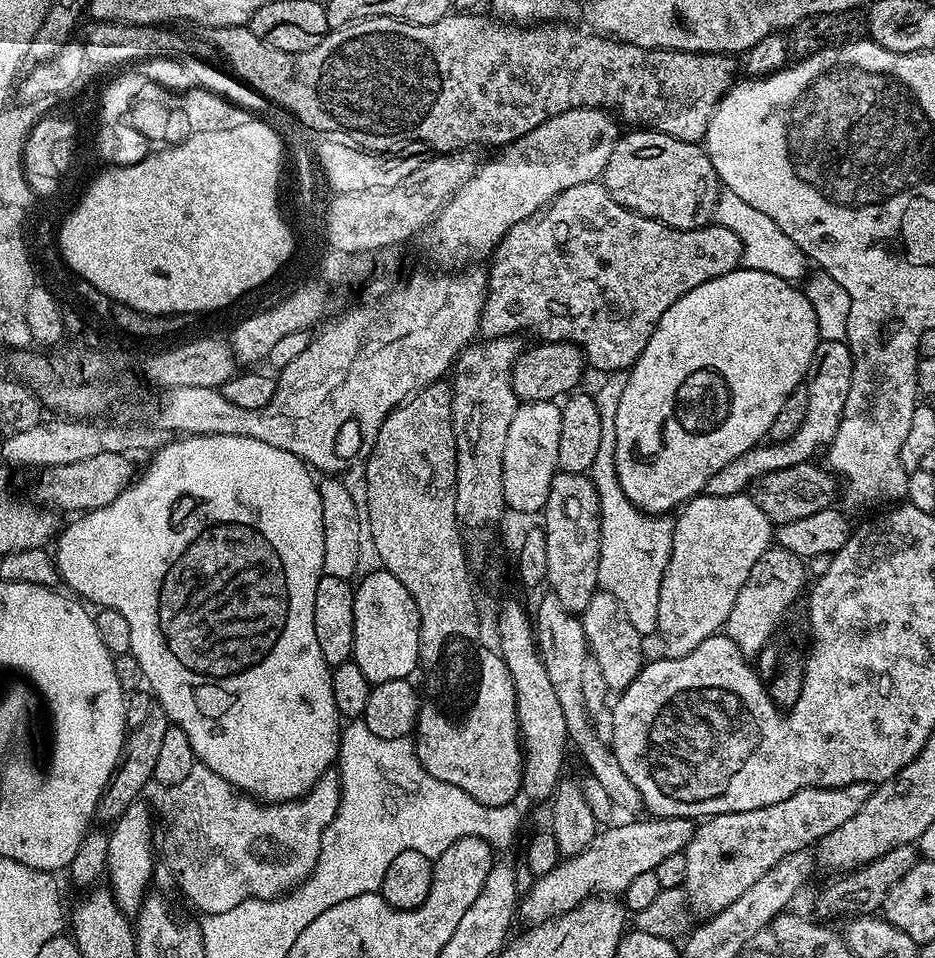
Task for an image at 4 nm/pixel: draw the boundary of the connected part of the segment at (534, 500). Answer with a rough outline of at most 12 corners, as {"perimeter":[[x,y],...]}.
{"perimeter":[[521,403],[502,454],[504,503],[543,513],[560,404]]}

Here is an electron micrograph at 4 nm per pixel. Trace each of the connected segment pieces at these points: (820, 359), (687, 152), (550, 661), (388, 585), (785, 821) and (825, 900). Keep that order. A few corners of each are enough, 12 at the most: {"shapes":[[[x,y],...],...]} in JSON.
{"shapes":[[[821,340],[798,434],[761,442],[706,482],[738,496],[827,449],[850,394],[852,352]],[[625,131],[602,182],[678,230],[713,223],[722,191],[700,144]],[[545,594],[534,610],[536,648],[562,706],[567,739],[617,813],[642,796],[598,740],[582,695],[590,659],[583,619]],[[394,574],[354,588],[352,659],[372,685],[420,664],[418,606]],[[873,785],[803,788],[709,816],[684,847],[693,913],[866,806]],[[916,844],[837,875],[820,892],[821,921],[883,909],[890,886],[914,870]]]}

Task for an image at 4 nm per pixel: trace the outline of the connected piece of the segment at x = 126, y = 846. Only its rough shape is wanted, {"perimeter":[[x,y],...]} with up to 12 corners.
{"perimeter":[[137,802],[111,825],[112,897],[135,914],[153,883],[152,816]]}

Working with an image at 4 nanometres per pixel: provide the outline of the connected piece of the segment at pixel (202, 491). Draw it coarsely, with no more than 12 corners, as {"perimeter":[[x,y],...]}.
{"perimeter":[[184,434],[54,547],[199,763],[337,763],[308,465]]}

